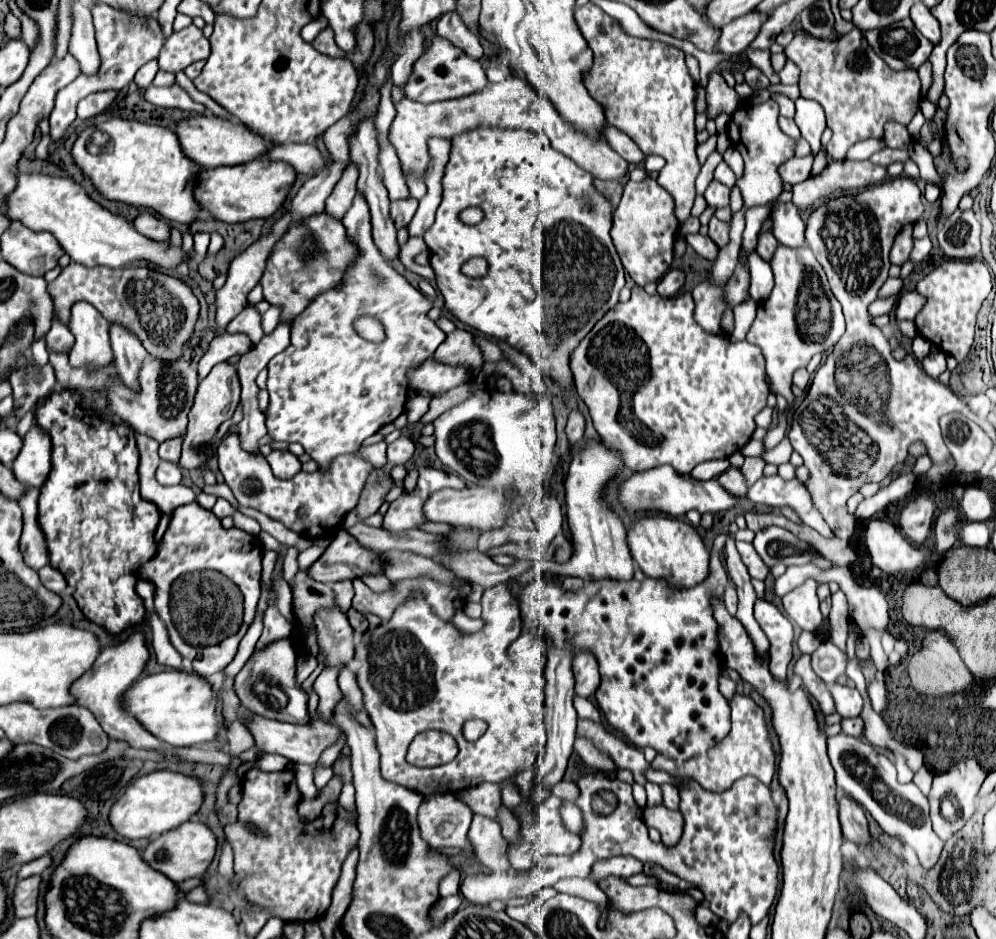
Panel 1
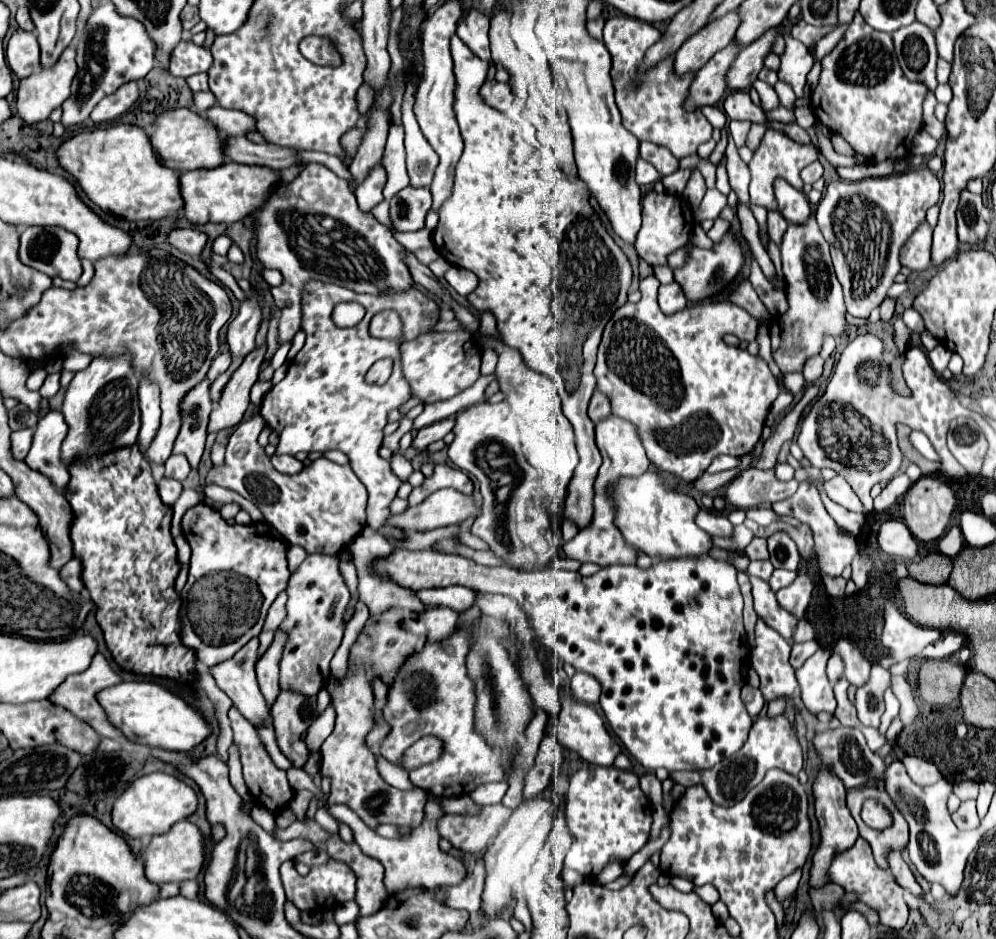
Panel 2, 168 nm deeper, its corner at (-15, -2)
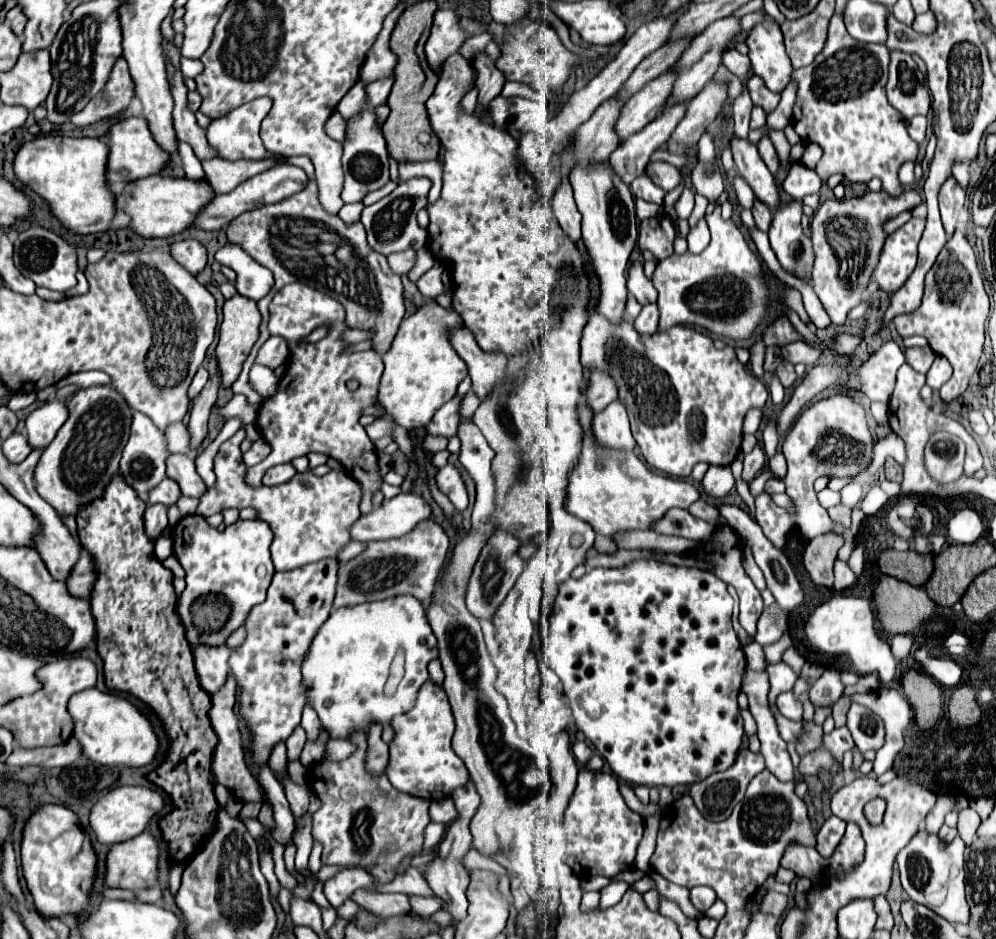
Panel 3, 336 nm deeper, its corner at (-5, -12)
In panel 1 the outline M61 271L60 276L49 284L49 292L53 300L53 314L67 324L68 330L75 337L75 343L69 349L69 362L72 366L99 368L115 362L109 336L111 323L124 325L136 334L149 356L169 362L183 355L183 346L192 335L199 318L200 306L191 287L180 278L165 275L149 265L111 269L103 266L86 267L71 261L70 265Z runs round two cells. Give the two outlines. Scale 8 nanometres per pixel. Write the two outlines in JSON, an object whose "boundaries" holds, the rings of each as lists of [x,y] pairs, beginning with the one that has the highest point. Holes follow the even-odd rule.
{"boundaries":[[[[71,261],[70,265],[62,268],[60,276],[49,284],[53,300],[53,314],[58,316],[64,324],[68,324],[70,307],[76,301],[88,301],[100,311],[101,315],[111,323],[124,325],[140,338],[149,356],[156,356],[164,361],[173,361],[183,354],[183,346],[189,340],[199,318],[199,302],[189,285],[180,278],[165,275],[149,265],[129,266],[120,269],[111,269],[103,266],[86,267]]],[[[80,300],[72,304],[67,324],[75,337],[75,343],[69,349],[72,366],[99,368],[115,362],[110,345],[110,325],[88,301]]]]}

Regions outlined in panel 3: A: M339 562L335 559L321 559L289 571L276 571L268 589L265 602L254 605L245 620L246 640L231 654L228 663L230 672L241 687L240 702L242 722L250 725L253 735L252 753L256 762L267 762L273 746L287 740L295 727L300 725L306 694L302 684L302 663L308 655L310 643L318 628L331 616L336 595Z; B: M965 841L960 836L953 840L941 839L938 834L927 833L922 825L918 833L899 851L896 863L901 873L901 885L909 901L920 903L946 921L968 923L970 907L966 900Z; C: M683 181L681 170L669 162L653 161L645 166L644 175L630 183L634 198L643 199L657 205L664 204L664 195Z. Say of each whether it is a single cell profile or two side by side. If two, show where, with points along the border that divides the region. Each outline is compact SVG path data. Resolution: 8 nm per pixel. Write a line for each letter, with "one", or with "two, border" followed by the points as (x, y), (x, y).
A: one
B: one
C: two, border (644, 175), (662, 190), (666, 191)

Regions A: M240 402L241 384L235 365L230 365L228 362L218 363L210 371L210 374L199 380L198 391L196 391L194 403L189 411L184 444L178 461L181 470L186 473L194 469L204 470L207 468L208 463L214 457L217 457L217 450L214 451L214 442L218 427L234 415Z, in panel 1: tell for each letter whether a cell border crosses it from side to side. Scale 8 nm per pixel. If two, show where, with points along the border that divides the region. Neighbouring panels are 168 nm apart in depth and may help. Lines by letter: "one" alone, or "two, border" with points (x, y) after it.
A: one

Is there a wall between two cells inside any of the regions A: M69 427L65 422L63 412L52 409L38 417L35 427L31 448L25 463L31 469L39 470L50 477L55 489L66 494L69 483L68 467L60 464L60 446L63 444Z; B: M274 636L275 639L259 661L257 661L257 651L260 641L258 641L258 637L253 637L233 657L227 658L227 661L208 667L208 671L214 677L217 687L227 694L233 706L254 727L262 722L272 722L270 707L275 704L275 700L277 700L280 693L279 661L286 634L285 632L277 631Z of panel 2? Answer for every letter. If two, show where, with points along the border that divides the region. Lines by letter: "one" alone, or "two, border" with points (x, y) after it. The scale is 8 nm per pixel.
A: one
B: two, border (257, 661), (255, 663), (256, 682), (260, 694), (269, 708)

